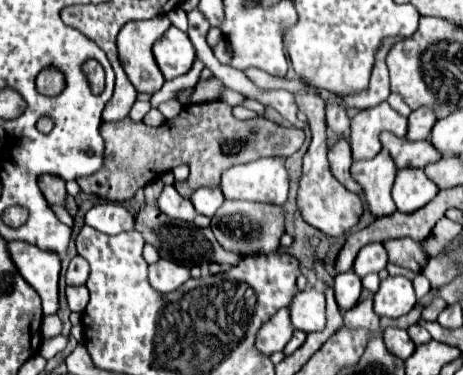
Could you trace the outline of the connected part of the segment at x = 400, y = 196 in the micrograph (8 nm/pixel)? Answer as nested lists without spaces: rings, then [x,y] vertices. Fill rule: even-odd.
[[[404,168],[398,170],[396,182],[392,188],[392,198],[400,212],[410,214],[424,204],[428,204],[438,194],[436,184],[424,174],[424,170]]]

